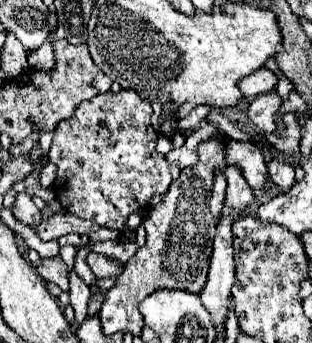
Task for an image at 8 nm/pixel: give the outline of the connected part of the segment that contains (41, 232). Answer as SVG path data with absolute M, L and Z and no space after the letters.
M55 213L51 217L43 217L41 223L37 223L33 229L43 241L51 241L51 239L57 239L67 233L87 235L91 245L119 237L117 231L107 231L107 227L97 227L91 221L83 221L83 219L69 215L69 213Z

